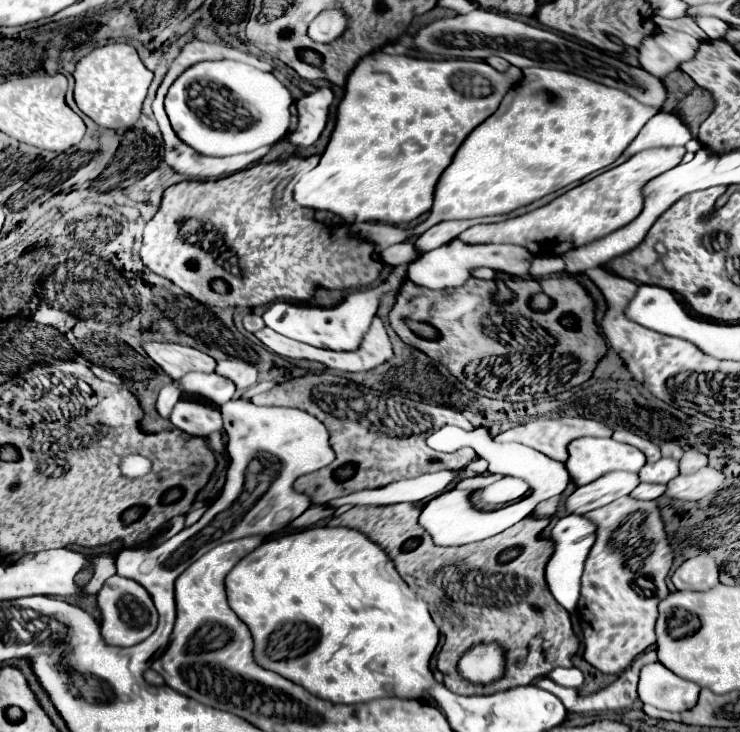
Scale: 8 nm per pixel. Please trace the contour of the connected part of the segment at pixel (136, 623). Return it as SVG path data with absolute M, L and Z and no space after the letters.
M114 574L104 582L102 590L96 594L96 600L100 610L100 634L104 636L106 644L124 646L124 648L134 646L146 640L156 630L158 616L152 598L144 586L136 584L136 580L128 580L124 576Z

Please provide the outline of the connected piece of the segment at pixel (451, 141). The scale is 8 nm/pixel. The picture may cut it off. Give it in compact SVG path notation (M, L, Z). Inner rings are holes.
M384 52L368 54L348 74L344 96L342 96L342 100L336 108L336 128L334 128L332 138L330 138L330 142L328 142L328 146L326 146L326 150L320 158L320 164L298 180L298 184L294 188L296 204L300 204L304 208L314 208L314 210L328 210L328 212L344 218L346 222L348 222L348 218L354 220L354 222L388 222L388 224L408 224L408 222L416 220L420 214L424 214L432 208L434 186L436 186L440 174L452 162L452 156L456 154L460 144L466 140L466 136L478 124L482 124L498 108L502 96L520 78L522 78L522 72L514 66L506 74L502 74L502 72L496 72L494 68L490 68L482 60L422 60L422 58L412 58L412 56L390 56L390 54L384 54Z

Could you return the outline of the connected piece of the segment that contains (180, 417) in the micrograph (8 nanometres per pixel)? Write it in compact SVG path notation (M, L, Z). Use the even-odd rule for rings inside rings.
M180 400L172 410L170 422L182 432L198 438L208 438L214 432L222 432L222 416L218 408L200 404L198 400Z

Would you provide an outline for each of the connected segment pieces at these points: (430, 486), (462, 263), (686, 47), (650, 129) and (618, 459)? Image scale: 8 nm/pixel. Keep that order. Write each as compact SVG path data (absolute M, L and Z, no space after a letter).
M442 470L442 472L430 472L430 474L420 474L414 478L406 478L400 482L392 482L382 488L368 488L368 490L358 490L340 498L334 498L328 502L328 506L338 508L344 504L350 506L390 506L398 502L420 502L420 500L432 500L440 496L452 482L460 480L460 470Z
M458 238L422 254L416 262L408 266L408 278L416 282L418 286L432 288L432 290L442 290L442 288L452 288L452 286L462 286L470 278L470 270L478 266L486 266L492 270L500 270L506 274L514 276L528 276L530 274L530 264L536 256L530 254L526 248L514 246L514 244L482 244L482 246L470 246L460 242Z
M658 28L656 34L642 40L640 66L646 72L654 72L656 78L664 78L682 62L690 60L696 54L698 46L700 42L690 34L670 28Z
M660 110L656 116L652 116L652 120L646 122L646 126L640 130L640 134L630 142L630 146L616 162L626 162L636 152L648 150L648 148L684 146L690 138L692 138L690 130L674 112Z
M576 438L568 446L568 452L574 452L576 486L590 484L614 470L640 472L646 464L646 456L638 448L616 442L614 438Z

